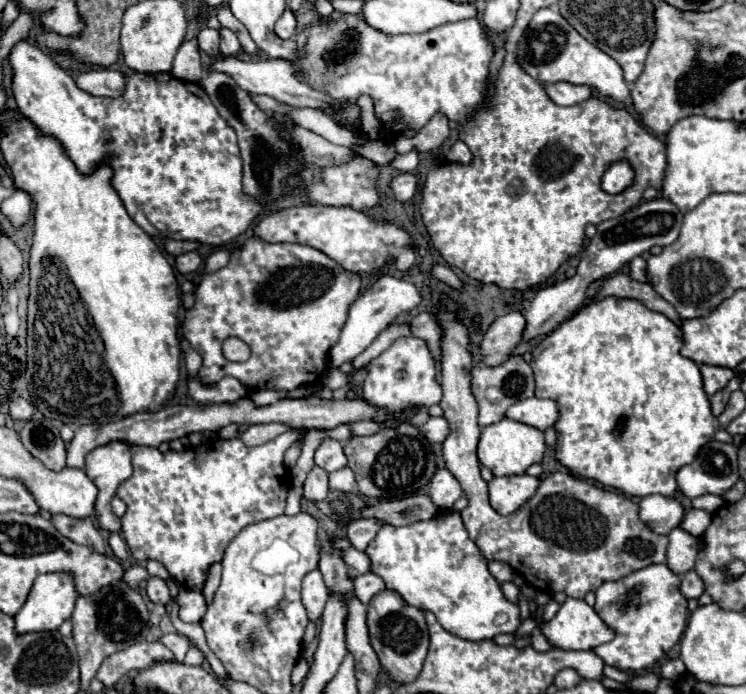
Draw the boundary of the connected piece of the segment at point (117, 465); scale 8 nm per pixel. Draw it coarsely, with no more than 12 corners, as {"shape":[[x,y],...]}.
{"shape":[[112,442],[86,456],[84,472],[98,488],[94,516],[121,529],[110,510],[120,482],[132,474],[128,444]]}

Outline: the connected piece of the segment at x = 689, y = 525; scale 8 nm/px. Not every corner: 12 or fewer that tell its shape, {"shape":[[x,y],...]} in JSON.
{"shape":[[692,508],[682,526],[692,536],[702,536],[712,522],[710,512]]}

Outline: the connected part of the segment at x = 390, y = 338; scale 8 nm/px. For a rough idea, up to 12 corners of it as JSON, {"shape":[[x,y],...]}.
{"shape":[[404,324],[386,328],[356,360],[356,370],[380,356],[396,338],[410,334]]}

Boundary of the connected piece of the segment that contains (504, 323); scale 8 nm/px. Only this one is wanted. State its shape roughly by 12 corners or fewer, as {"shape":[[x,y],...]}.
{"shape":[[508,312],[484,334],[480,354],[486,366],[508,360],[524,340],[526,318]]}

